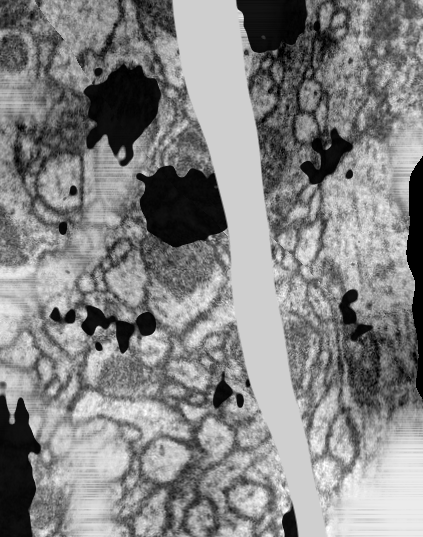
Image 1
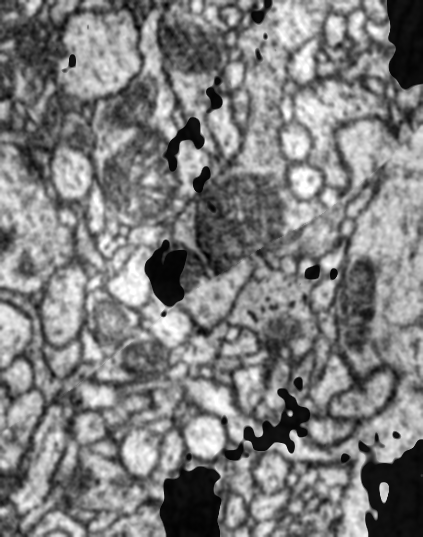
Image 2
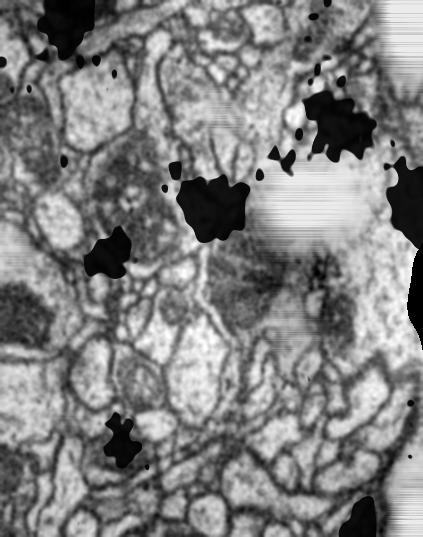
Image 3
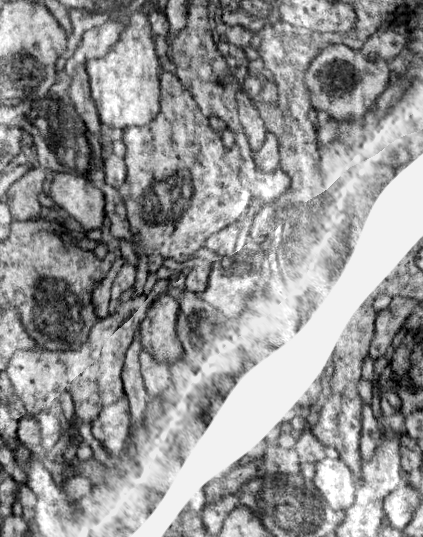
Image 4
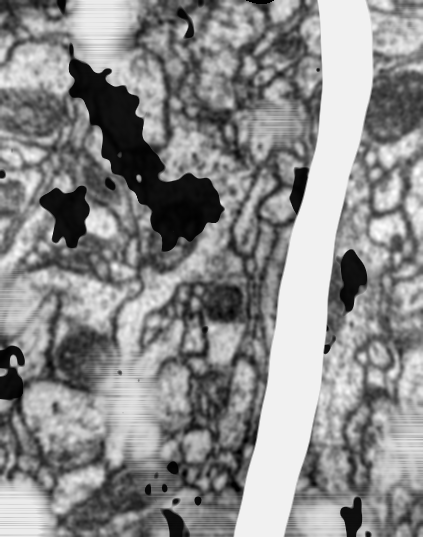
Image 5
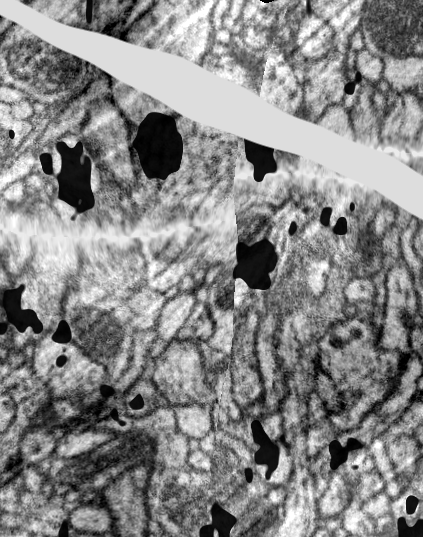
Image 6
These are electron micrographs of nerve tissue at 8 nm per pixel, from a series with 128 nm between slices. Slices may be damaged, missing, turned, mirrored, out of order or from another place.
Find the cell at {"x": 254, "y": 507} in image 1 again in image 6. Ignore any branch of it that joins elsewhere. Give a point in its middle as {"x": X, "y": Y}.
{"x": 337, "y": 498}

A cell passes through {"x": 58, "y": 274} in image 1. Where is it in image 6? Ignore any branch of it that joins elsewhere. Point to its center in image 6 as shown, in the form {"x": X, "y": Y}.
{"x": 179, "y": 371}

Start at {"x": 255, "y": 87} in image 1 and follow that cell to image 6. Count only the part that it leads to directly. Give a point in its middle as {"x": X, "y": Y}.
{"x": 314, "y": 39}

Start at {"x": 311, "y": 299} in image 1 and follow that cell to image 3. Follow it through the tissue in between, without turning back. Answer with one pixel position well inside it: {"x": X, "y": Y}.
{"x": 336, "y": 392}

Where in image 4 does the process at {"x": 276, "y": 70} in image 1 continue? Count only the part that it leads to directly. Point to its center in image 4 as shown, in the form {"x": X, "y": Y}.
{"x": 268, "y": 158}

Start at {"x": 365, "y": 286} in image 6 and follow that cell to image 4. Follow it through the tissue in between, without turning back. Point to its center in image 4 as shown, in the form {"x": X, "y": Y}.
{"x": 389, "y": 322}

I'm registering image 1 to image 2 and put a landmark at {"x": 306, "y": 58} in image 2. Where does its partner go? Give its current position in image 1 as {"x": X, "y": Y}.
{"x": 326, "y": 28}

